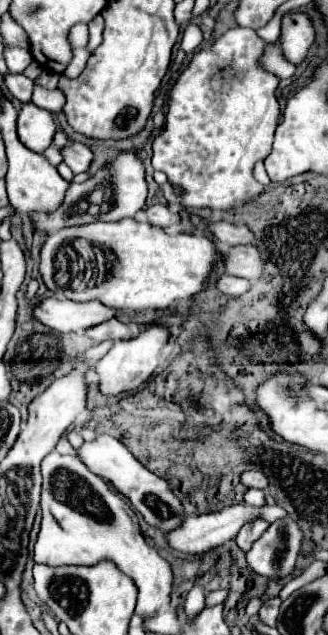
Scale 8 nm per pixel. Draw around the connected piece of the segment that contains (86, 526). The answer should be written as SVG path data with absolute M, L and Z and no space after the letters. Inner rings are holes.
M52 451L42 461L42 525L38 533L38 541L34 545L34 563L38 565L96 565L100 561L112 561L124 575L128 575L134 585L138 587L138 605L136 615L142 619L154 617L156 613L164 613L164 609L170 609L170 593L174 585L174 575L166 559L158 555L154 547L150 547L140 531L138 517L130 513L128 505L120 499L116 491L112 491L102 477L94 475L80 459L70 455L60 455Z

